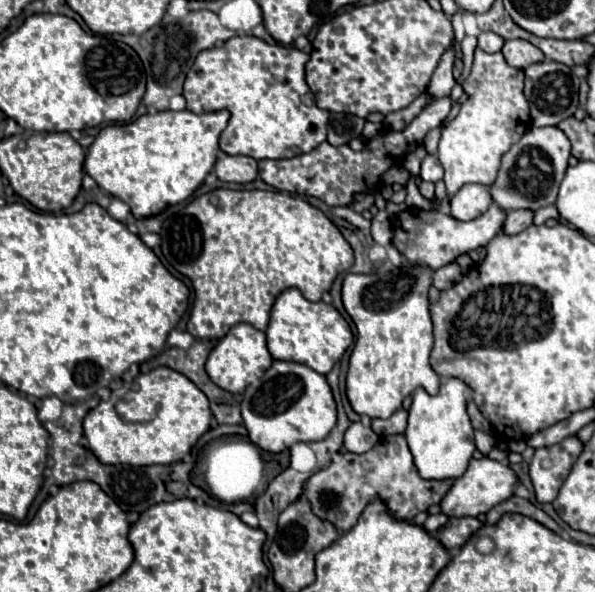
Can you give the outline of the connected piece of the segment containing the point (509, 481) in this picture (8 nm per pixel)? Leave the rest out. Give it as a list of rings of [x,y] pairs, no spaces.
[[[481,458],[481,460],[471,460],[467,472],[457,478],[453,482],[453,486],[449,488],[449,494],[445,494],[445,498],[439,502],[441,512],[447,514],[449,518],[465,518],[465,516],[479,516],[489,512],[495,504],[507,500],[513,490],[517,488],[517,476],[513,474],[513,470],[505,464],[505,462],[497,462],[491,458]]]

